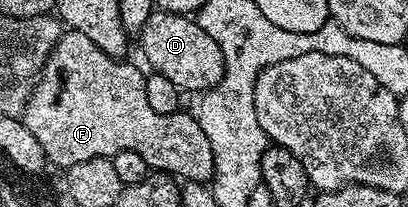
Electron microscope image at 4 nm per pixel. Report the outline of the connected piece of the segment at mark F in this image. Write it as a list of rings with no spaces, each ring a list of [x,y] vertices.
[[[64,31],[55,44],[51,56],[43,65],[43,71],[31,89],[27,109],[22,114],[22,121],[29,126],[33,138],[41,142],[48,161],[60,170],[77,166],[77,162],[89,162],[89,158],[108,158],[117,155],[121,150],[137,150],[145,158],[148,169],[159,174],[166,174],[186,182],[192,180],[198,184],[207,184],[215,175],[215,144],[199,125],[198,119],[186,110],[173,114],[157,114],[149,107],[149,97],[145,94],[147,76],[139,68],[134,68],[123,58],[105,54],[101,46],[93,46],[93,41],[85,38],[80,32]]]

